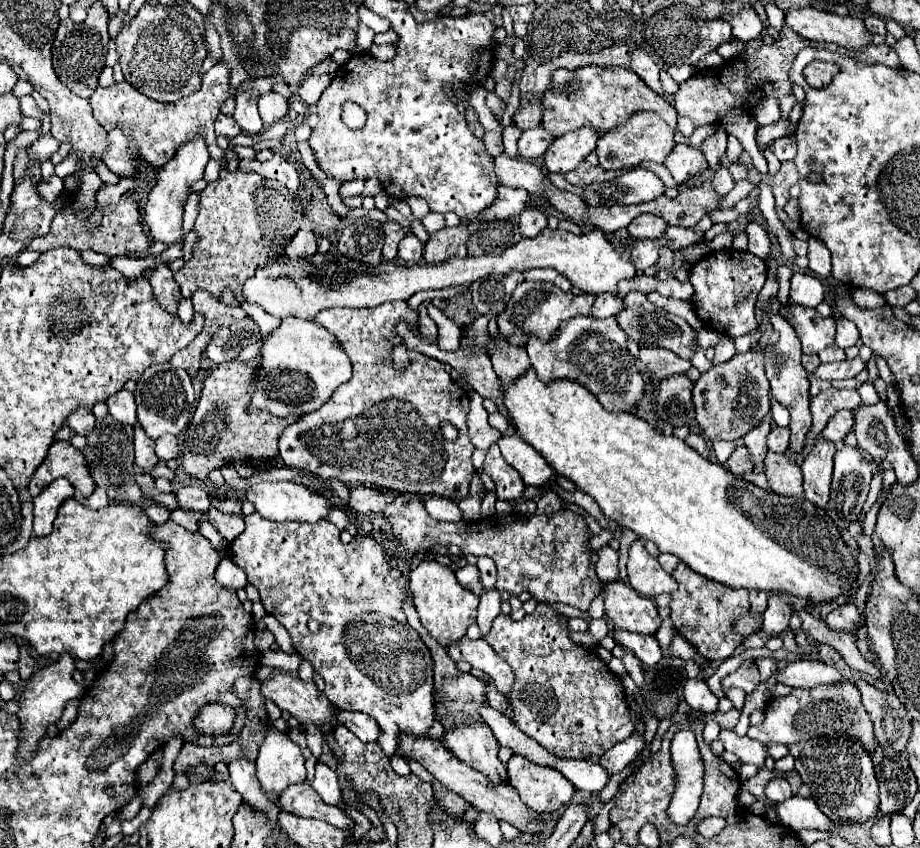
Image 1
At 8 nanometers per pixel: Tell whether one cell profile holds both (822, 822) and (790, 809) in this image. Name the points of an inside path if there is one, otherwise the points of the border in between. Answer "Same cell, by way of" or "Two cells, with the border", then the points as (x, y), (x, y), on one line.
Same cell, by way of (806, 810)

